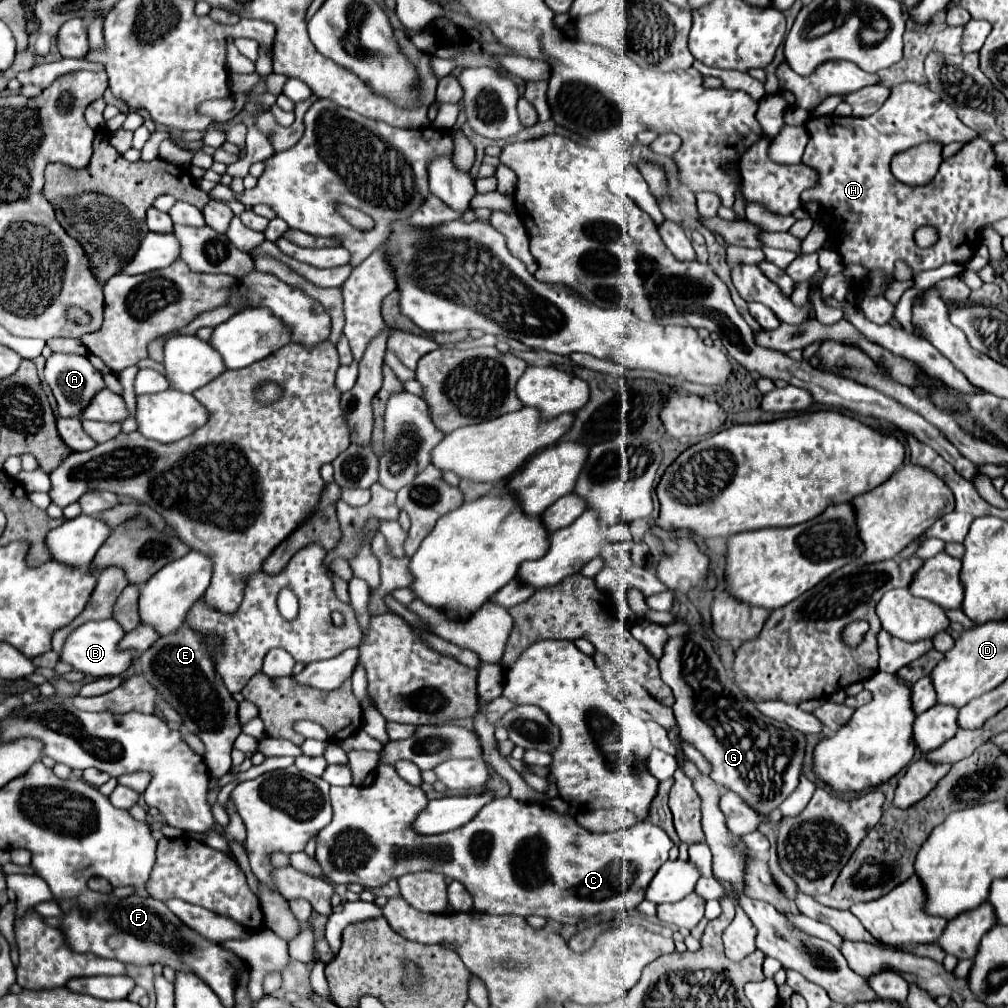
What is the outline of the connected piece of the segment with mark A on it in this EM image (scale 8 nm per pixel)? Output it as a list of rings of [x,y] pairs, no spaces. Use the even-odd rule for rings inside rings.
[[[53,353],[45,363],[45,381],[57,399],[61,417],[79,415],[93,393],[105,387],[91,361],[73,353]]]

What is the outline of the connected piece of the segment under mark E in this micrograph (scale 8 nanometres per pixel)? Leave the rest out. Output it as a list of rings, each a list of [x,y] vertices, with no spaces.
[[[183,623],[177,631],[159,637],[145,653],[139,655],[141,675],[181,715],[183,727],[203,741],[203,759],[211,777],[223,777],[229,773],[233,741],[241,733],[237,715],[239,703],[231,697],[215,667],[215,655],[219,655],[221,649],[223,643],[217,635],[197,633]]]

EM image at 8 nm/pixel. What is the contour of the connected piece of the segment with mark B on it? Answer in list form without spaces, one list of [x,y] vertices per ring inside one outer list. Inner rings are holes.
[[[113,619],[85,623],[85,625],[77,627],[73,633],[69,633],[69,637],[65,639],[65,645],[59,653],[59,661],[71,665],[75,671],[81,671],[81,673],[93,675],[93,677],[119,675],[131,665],[131,657],[133,657],[133,651],[119,651],[117,649],[117,643],[121,641],[123,635],[125,635],[125,631]]]

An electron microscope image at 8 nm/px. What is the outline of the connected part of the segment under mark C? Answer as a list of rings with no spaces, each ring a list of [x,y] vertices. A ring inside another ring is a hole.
[[[379,765],[375,781],[369,787],[331,787],[333,821],[315,837],[317,863],[321,869],[345,869],[345,885],[353,883],[353,877],[377,877],[377,887],[383,887],[391,879],[399,879],[407,873],[433,871],[463,883],[471,893],[473,907],[478,912],[493,915],[509,913],[521,917],[539,915],[559,923],[577,925],[593,915],[635,909],[643,901],[645,885],[649,885],[657,869],[667,861],[667,853],[673,847],[667,833],[649,821],[615,833],[589,833],[579,827],[573,817],[557,815],[541,803],[521,803],[511,797],[493,799],[469,823],[449,833],[413,833],[413,817],[417,817],[428,802],[423,789],[403,781],[391,765]],[[517,859],[527,861],[525,867],[517,869]]]

